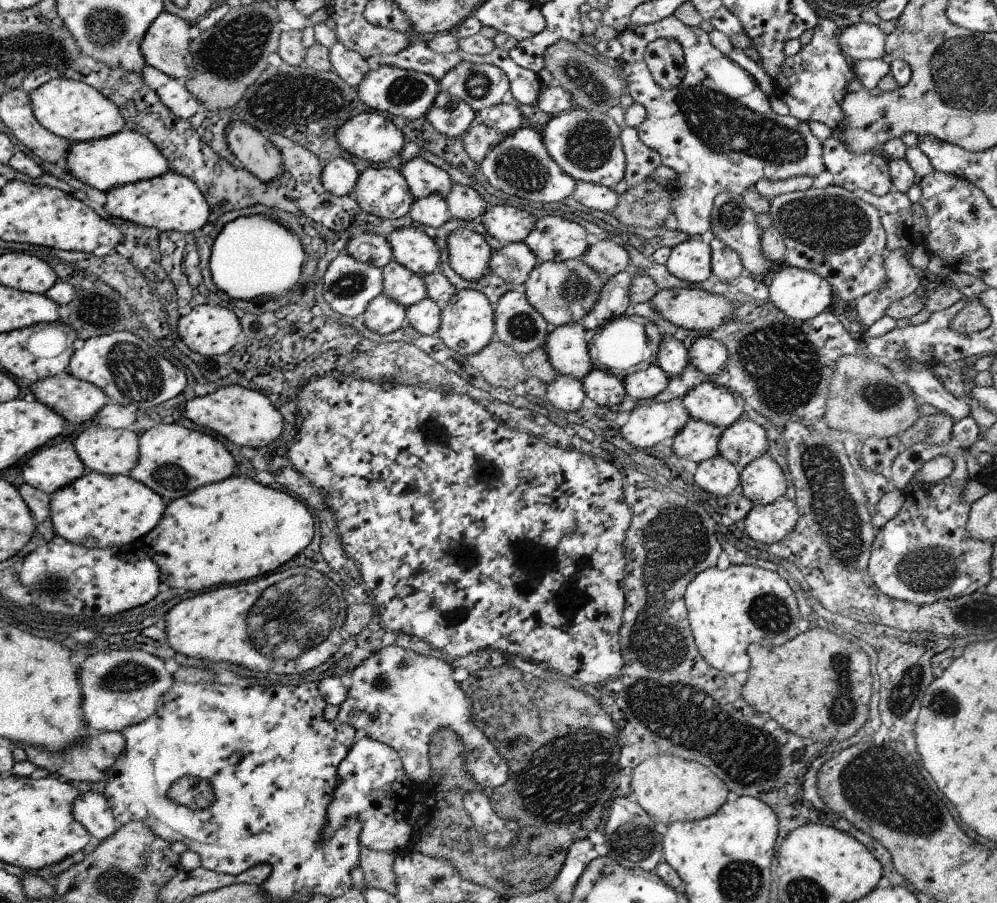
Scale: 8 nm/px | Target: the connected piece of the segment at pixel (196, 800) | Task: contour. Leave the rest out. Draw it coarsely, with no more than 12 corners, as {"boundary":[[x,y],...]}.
{"boundary":[[182,776],[168,798],[192,810],[214,802],[208,780]]}

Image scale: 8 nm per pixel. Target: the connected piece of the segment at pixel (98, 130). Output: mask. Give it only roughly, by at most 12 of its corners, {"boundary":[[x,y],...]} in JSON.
{"boundary":[[84,81],[32,91],[36,120],[72,143],[125,128],[122,110]]}

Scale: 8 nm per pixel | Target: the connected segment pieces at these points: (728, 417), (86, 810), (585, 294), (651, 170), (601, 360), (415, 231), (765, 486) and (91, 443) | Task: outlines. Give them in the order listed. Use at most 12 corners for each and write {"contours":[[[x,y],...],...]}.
{"contours":[[[704,381],[682,397],[692,419],[724,430],[746,416],[744,399]],[[92,791],[75,800],[74,817],[100,842],[115,834],[115,813]],[[581,260],[538,263],[522,289],[557,327],[580,322],[603,278]],[[634,127],[622,130],[624,182],[650,180],[662,165],[660,153],[640,140]],[[629,312],[589,334],[593,368],[625,376],[656,364],[656,324]],[[398,227],[386,238],[394,260],[429,275],[439,247],[418,228]],[[764,453],[740,470],[751,504],[784,496],[780,465]],[[92,424],[76,438],[86,470],[126,475],[138,436]]]}

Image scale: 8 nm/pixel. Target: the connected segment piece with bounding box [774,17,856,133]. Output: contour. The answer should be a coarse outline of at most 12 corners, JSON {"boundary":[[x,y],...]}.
{"boundary":[[820,17],[786,56],[774,95],[835,133],[856,74],[841,29]]}

